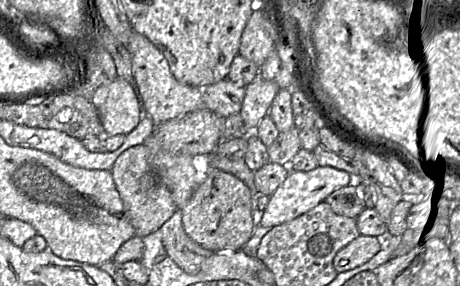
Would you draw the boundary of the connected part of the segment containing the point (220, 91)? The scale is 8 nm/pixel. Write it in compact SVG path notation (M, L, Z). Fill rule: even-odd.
M224 79L215 84L200 86L205 108L221 117L240 113L246 86Z

